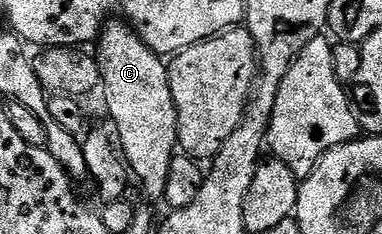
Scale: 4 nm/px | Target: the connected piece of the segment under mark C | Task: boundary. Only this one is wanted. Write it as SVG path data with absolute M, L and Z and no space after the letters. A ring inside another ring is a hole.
M116 19L103 26L101 36L96 42L98 51L94 53L98 64L100 94L104 97L106 109L116 125L116 137L119 148L126 158L127 165L135 182L142 184L142 189L150 197L165 198L168 187L168 171L178 149L178 116L175 100L172 99L169 66L159 55L139 39L137 33L127 22Z

